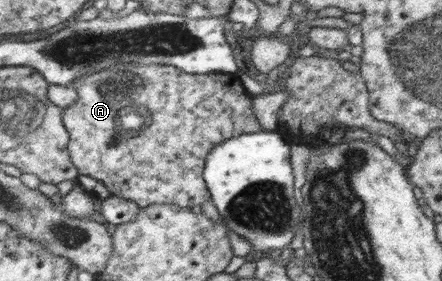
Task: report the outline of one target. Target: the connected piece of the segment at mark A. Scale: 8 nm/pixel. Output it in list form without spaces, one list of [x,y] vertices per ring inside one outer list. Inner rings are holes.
[[[127,64],[118,65],[118,68],[106,68],[98,70],[93,74],[88,74],[74,82],[73,86],[78,90],[79,98],[73,106],[67,107],[64,112],[64,122],[70,131],[72,141],[72,159],[75,166],[84,175],[91,176],[102,182],[112,195],[134,200],[141,207],[147,207],[154,204],[177,205],[183,208],[193,208],[201,206],[207,200],[212,200],[211,191],[208,189],[204,170],[209,153],[215,146],[223,144],[230,138],[235,138],[240,134],[249,134],[250,132],[259,132],[263,129],[260,120],[257,118],[253,108],[252,95],[245,88],[241,78],[235,73],[211,73],[211,74],[189,74],[178,67],[171,65],[139,65]]]

